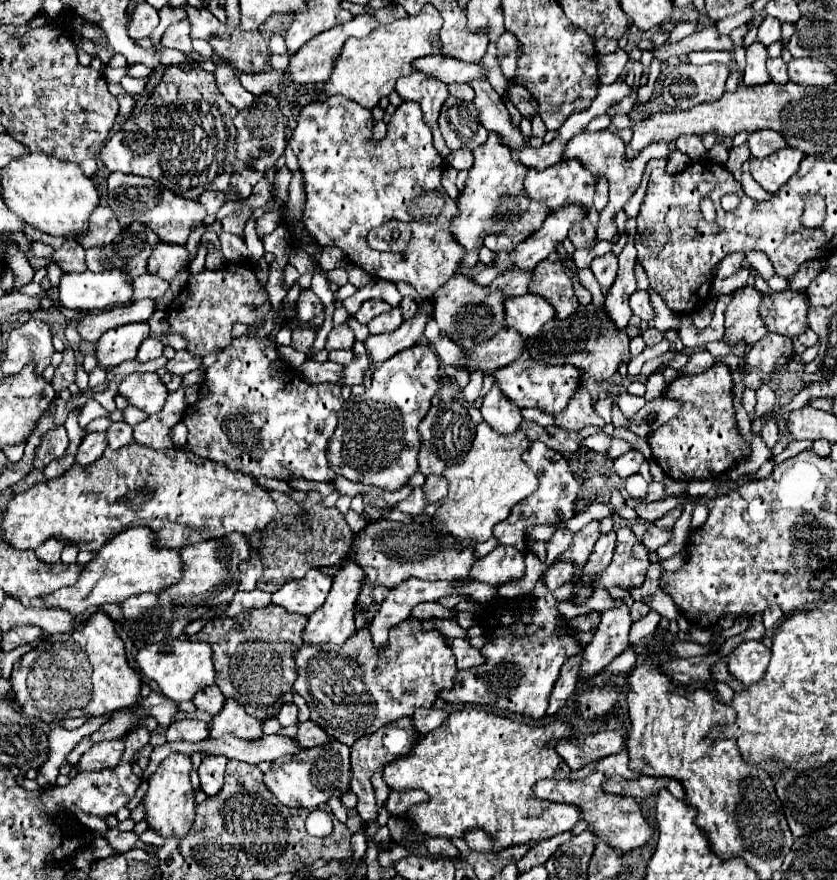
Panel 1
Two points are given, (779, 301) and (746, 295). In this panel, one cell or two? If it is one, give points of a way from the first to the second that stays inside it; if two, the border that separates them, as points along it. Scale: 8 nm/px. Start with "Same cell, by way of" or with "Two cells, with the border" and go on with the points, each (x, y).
Two cells, with the border (755, 286), (758, 290), (762, 290), (762, 292), (767, 294), (767, 299), (761, 306), (761, 316), (765, 319), (766, 329), (769, 329), (770, 333)

